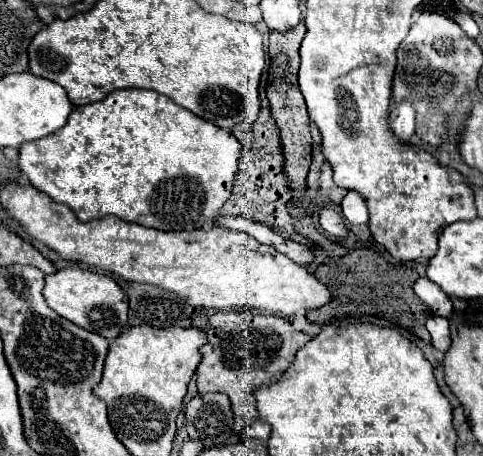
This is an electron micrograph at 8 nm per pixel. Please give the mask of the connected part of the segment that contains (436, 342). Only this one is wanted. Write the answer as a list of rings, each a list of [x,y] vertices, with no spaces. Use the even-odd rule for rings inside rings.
[[[431,317],[427,321],[427,329],[433,337],[433,347],[443,351],[449,347],[449,321],[443,317]]]

